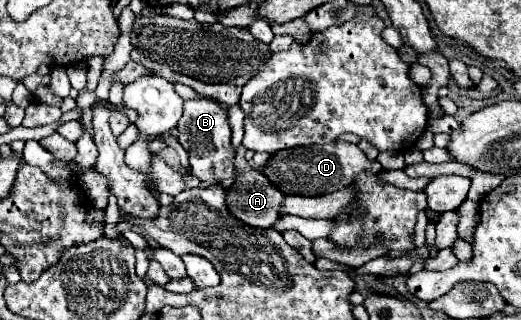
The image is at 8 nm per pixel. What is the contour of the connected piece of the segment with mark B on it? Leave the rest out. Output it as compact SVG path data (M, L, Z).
M198 95L196 99L184 101L184 113L178 121L178 141L190 157L190 173L202 179L202 187L220 181L224 189L234 181L234 149L230 145L230 125L228 125L228 105L214 101L212 97Z

